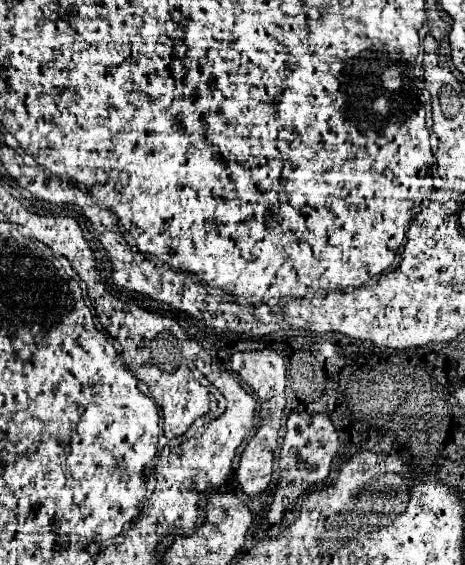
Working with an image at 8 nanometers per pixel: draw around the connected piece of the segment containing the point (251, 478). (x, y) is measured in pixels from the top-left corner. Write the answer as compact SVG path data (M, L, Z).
M258 425L254 437L248 441L240 467L236 471L236 479L242 485L246 495L256 495L260 491L260 483L270 483L272 479L272 457L278 441L278 429L270 425Z

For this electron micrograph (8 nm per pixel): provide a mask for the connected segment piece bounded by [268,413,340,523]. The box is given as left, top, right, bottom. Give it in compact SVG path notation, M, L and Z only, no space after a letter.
M290 413L288 417L288 427L286 427L286 437L284 445L280 451L280 475L274 491L274 501L270 505L268 521L270 523L280 523L286 511L294 509L296 499L314 483L324 481L330 473L332 459L336 457L340 447L338 433L334 429L334 423L330 415L326 413Z

